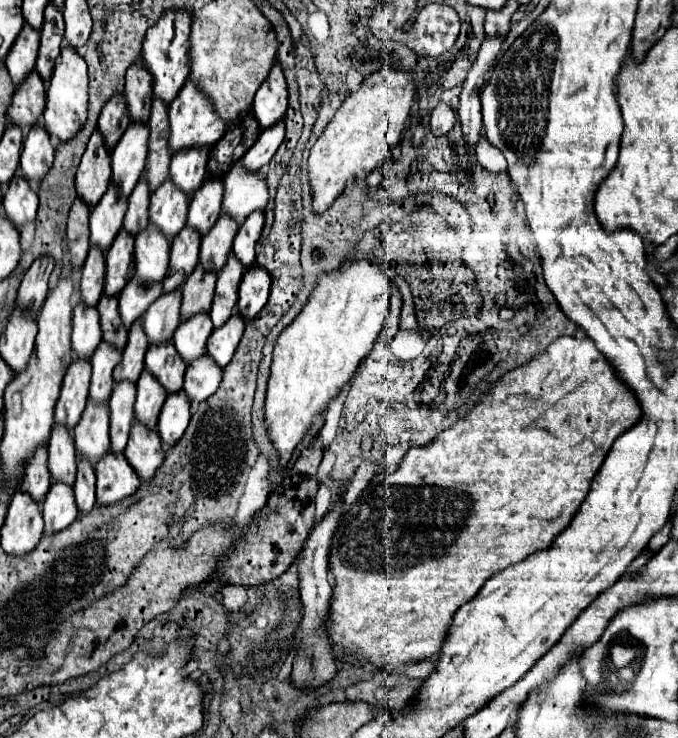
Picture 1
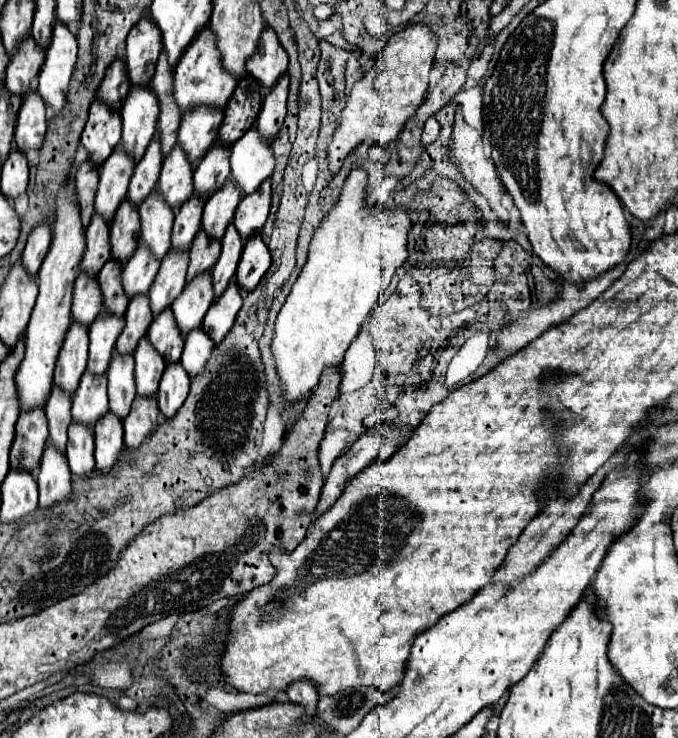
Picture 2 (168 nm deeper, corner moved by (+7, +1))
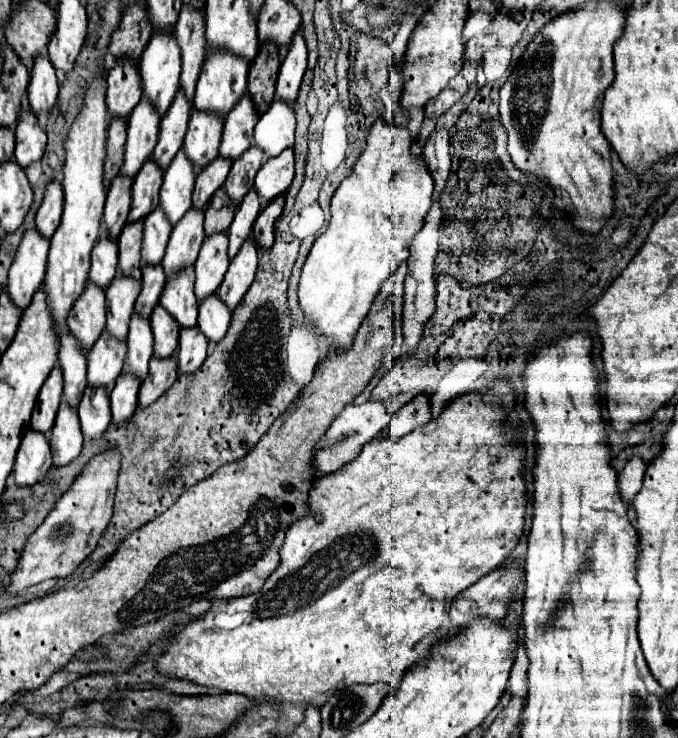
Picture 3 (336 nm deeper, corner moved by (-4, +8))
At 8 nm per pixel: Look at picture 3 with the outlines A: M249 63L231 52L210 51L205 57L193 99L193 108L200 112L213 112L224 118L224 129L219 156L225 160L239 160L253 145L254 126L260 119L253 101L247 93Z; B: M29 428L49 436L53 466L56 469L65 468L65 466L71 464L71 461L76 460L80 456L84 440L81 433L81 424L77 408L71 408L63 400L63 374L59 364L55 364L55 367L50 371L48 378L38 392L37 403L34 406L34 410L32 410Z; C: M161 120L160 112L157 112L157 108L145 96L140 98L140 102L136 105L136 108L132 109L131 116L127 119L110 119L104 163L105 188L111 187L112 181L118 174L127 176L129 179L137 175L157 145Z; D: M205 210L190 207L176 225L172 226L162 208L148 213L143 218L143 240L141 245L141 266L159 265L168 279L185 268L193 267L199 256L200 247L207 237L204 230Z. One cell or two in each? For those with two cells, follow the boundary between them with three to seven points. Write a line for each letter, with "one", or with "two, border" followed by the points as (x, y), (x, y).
A: two, border (246, 93), (234, 105), (223, 117)
B: two, border (63, 400), (58, 405), (49, 435)
C: two, border (126, 119), (126, 140), (124, 142), (123, 161), (120, 165), (119, 173)
D: two, border (173, 226), (166, 245), (161, 263)

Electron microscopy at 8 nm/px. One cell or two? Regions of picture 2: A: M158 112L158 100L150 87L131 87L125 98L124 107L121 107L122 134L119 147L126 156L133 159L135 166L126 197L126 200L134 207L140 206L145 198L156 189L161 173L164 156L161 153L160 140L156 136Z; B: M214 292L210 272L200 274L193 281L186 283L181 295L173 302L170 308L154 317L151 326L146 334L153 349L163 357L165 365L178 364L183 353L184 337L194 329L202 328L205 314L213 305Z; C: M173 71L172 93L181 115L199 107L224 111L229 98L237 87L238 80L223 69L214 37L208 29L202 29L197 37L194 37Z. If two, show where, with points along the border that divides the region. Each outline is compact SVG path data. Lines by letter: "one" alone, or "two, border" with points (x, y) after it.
A: two, border (155, 134), (146, 146), (142, 156), (134, 163)
B: two, border (170, 308), (176, 328), (183, 337)
C: one

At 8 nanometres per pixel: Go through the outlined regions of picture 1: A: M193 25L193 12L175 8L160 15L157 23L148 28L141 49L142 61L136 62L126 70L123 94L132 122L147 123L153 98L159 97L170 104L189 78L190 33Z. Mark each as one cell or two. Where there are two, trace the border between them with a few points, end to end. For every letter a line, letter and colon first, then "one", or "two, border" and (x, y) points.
A: two, border (142, 61), (152, 75), (152, 93), (155, 96)

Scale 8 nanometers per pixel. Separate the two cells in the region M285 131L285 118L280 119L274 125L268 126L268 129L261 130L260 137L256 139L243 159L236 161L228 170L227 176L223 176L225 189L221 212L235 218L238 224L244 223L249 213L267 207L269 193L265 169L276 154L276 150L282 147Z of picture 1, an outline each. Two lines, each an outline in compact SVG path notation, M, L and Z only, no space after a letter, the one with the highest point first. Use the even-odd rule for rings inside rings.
M285 118L276 124L261 130L260 137L256 139L252 148L244 155L243 164L249 171L260 171L266 169L276 150L281 148L285 136Z
M241 159L232 165L230 170L228 170L227 176L223 176L223 180L225 189L221 212L235 218L238 224L244 223L249 213L267 207L269 193L265 169L260 171L249 171Z

